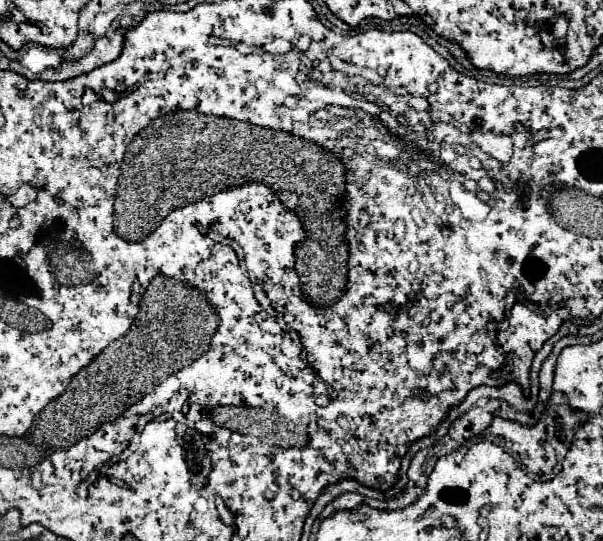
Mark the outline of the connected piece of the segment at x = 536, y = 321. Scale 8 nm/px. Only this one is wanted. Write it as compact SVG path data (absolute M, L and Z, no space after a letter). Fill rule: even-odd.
M515 303L513 309L511 309L509 315L509 327L505 331L499 331L499 343L501 347L511 355L511 361L513 361L513 369L511 369L511 377L513 379L523 379L525 385L523 389L529 391L529 375L527 375L527 369L531 367L531 361L533 361L533 355L543 347L543 343L559 329L559 325L569 319L569 309L566 306L559 307L555 311L549 311L549 313L541 313L541 311L531 311L523 305L523 303ZM539 315L543 315L543 319L539 319Z

